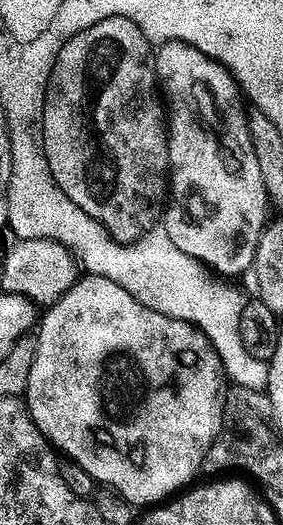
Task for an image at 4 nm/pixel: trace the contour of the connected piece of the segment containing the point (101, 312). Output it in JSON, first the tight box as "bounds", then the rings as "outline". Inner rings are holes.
{"bounds":[25,273,225,508],"outline":[[[84,273],[82,276],[76,278],[75,283],[71,285],[56,302],[52,302],[50,306],[46,307],[44,314],[47,315],[45,315],[44,318],[42,315],[41,321],[37,326],[37,337],[35,338],[37,356],[33,360],[33,368],[29,372],[29,384],[27,385],[27,392],[25,395],[25,405],[28,412],[31,413],[31,419],[37,424],[37,428],[47,438],[48,442],[51,443],[52,447],[54,447],[60,455],[66,456],[70,461],[77,463],[81,468],[85,468],[85,472],[89,472],[89,476],[93,476],[93,480],[99,486],[110,486],[111,489],[116,490],[126,502],[130,502],[131,505],[136,508],[147,508],[152,504],[162,503],[164,500],[178,495],[184,488],[190,487],[192,483],[196,481],[196,479],[194,480],[195,473],[200,473],[200,471],[203,470],[203,461],[209,452],[209,448],[215,442],[216,438],[219,437],[219,433],[223,431],[223,399],[225,397],[225,385],[223,386],[223,382],[225,383],[225,375],[223,373],[221,360],[217,356],[217,352],[209,339],[207,339],[193,324],[189,324],[185,320],[177,320],[173,316],[165,316],[161,312],[153,312],[153,308],[145,308],[140,302],[133,300],[133,296],[129,296],[129,292],[125,292],[125,288],[121,288],[121,284],[117,284],[113,280],[105,280],[105,276],[97,276],[96,274]]]}

